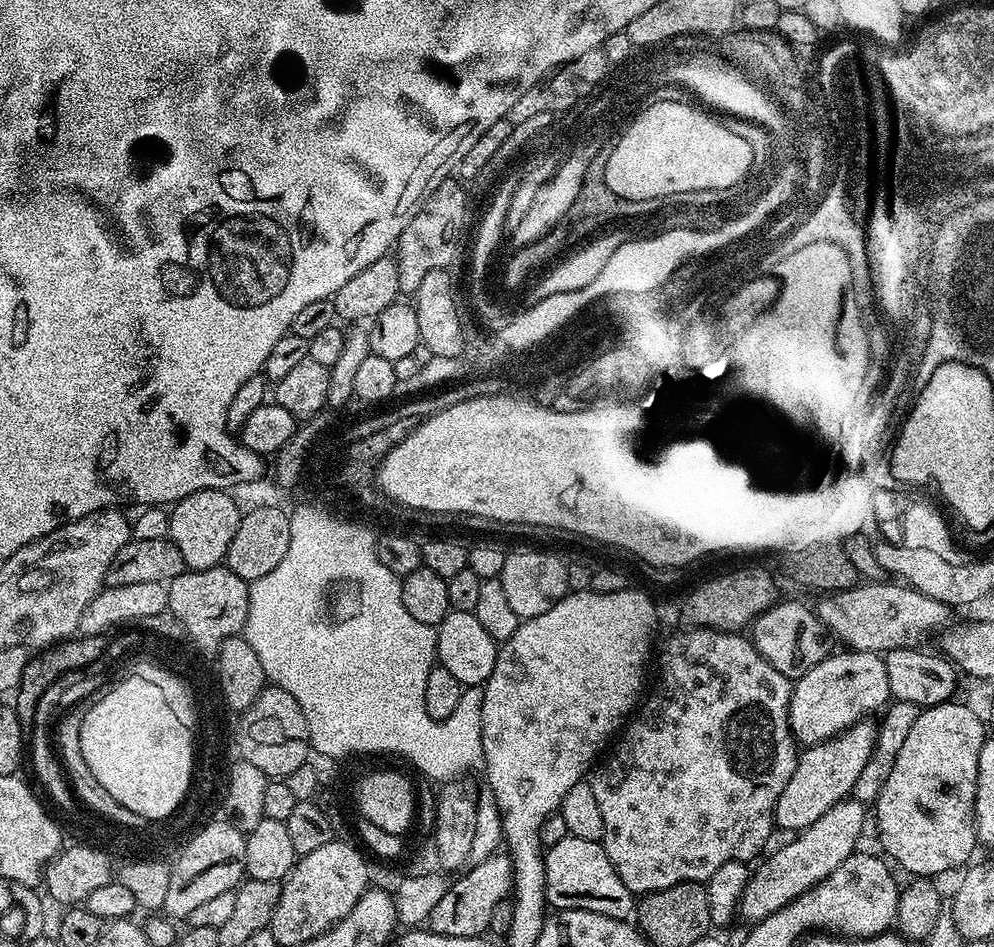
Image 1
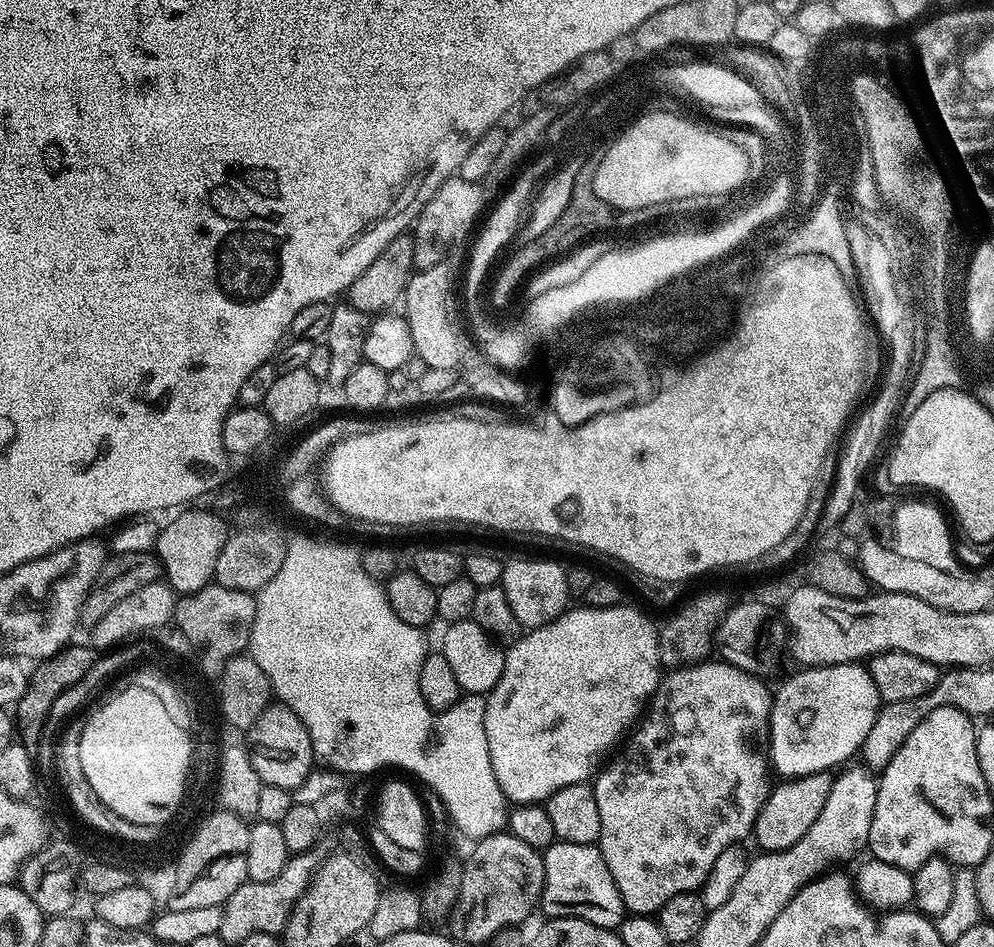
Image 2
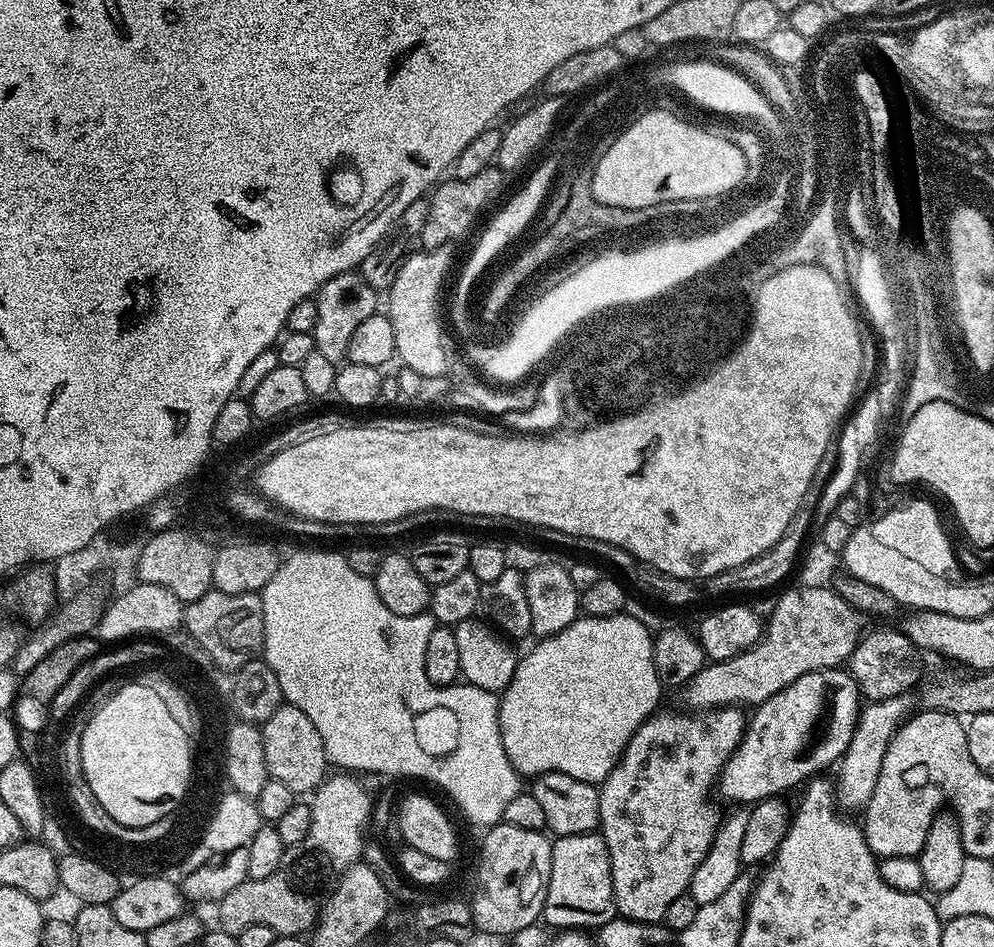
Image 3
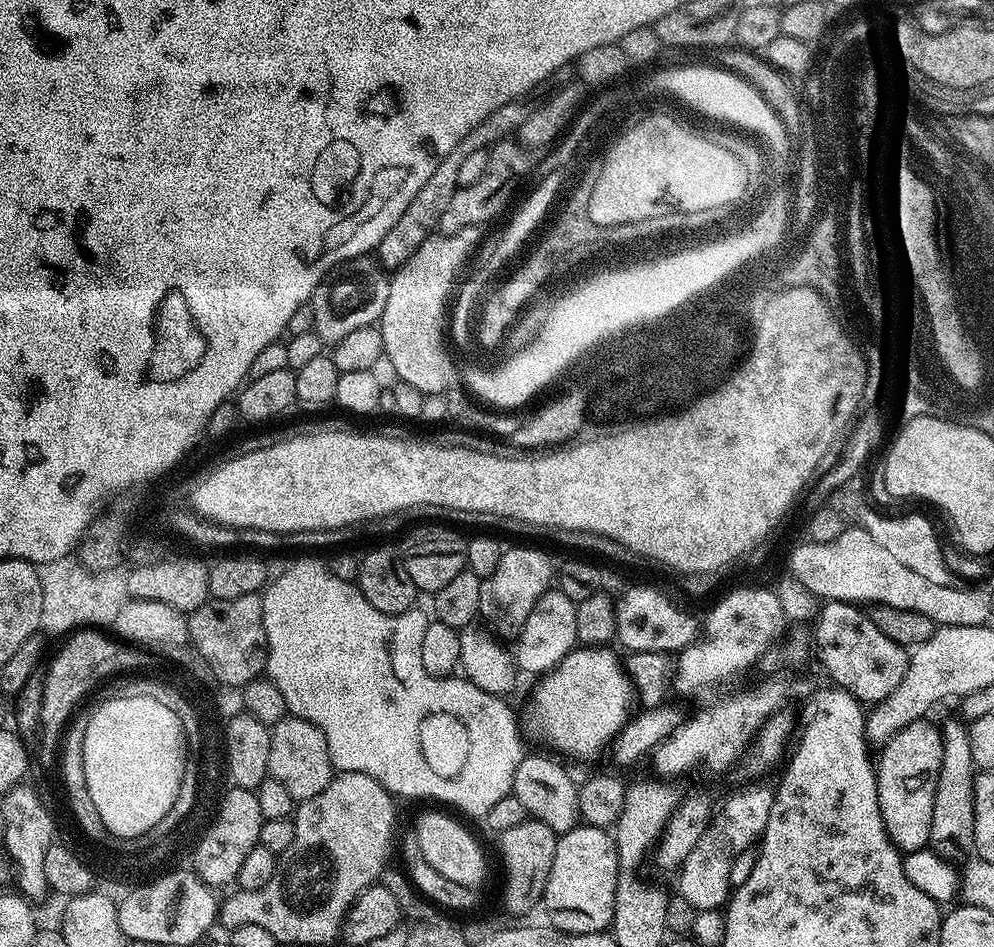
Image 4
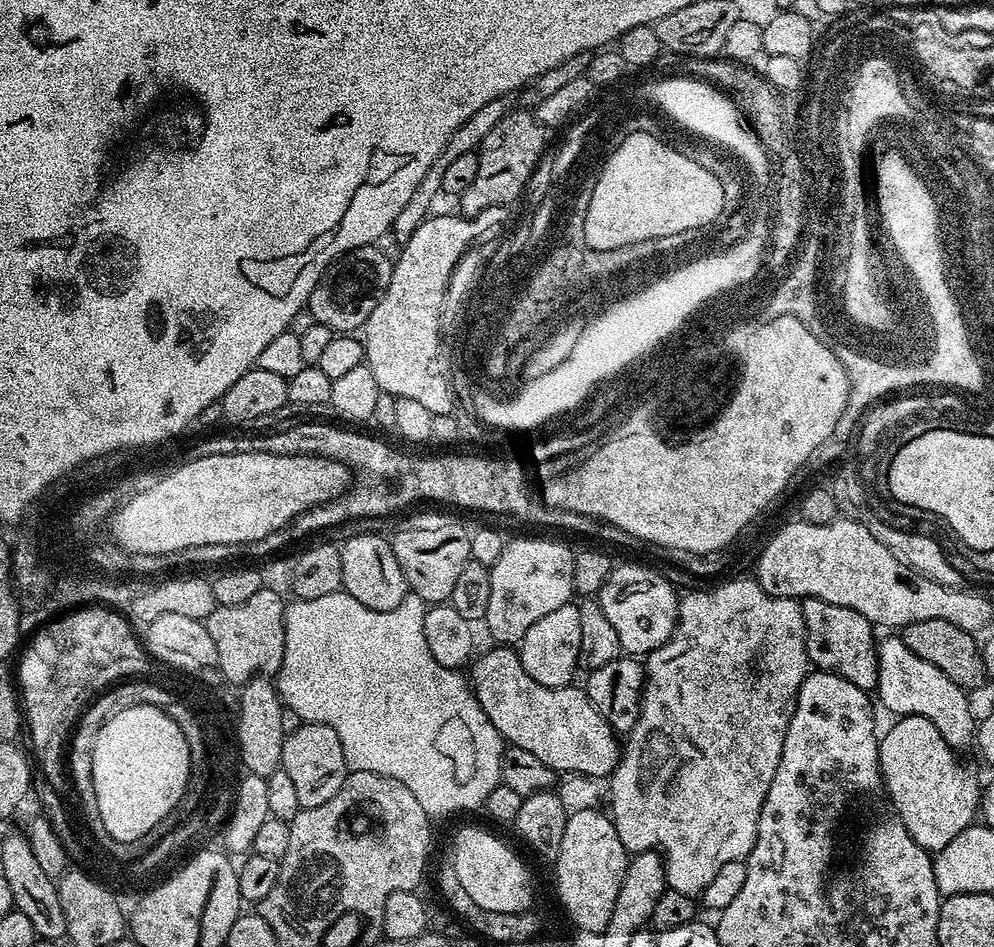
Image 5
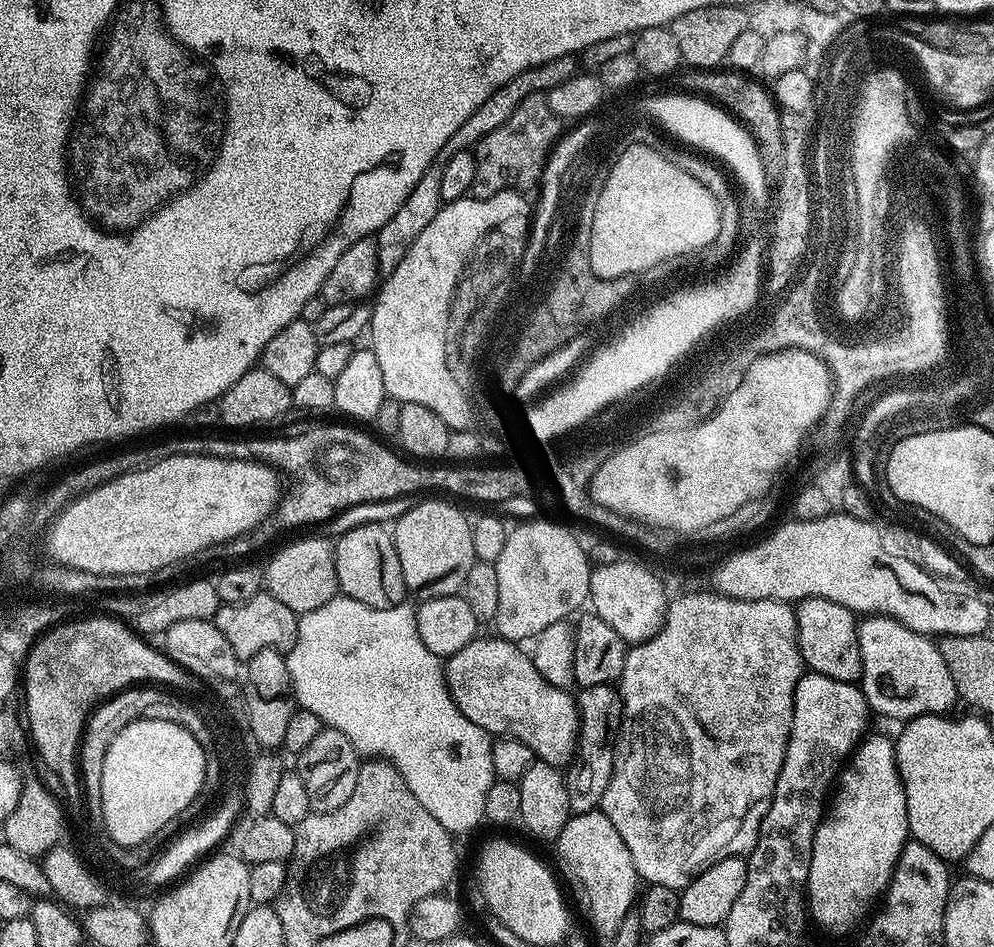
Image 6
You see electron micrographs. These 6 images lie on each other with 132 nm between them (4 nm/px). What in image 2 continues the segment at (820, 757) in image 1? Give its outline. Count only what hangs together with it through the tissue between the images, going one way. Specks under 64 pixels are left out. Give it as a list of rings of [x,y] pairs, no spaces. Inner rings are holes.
[[[827,772],[816,776],[798,776],[785,779],[780,785],[773,787],[760,808],[754,829],[754,841],[757,849],[765,853],[785,851],[794,846],[808,830],[814,826],[822,806],[826,806],[826,794],[830,794],[833,777]]]

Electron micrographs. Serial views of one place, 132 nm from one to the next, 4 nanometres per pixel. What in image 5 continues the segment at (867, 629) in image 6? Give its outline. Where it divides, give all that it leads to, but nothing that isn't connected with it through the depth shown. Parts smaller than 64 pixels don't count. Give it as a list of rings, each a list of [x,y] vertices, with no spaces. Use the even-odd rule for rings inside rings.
[[[888,634],[888,636],[879,641],[876,657],[878,658],[878,682],[874,689],[875,695],[880,695],[880,700],[893,712],[893,717],[901,716],[921,716],[930,722],[934,722],[934,726],[938,726],[938,734],[942,734],[942,738],[946,738],[946,742],[954,750],[960,748],[973,747],[976,739],[977,717],[972,717],[972,704],[968,701],[969,693],[965,689],[959,688],[954,682],[950,682],[950,678],[942,670],[938,670],[938,666],[930,666],[930,662],[926,662],[926,658],[918,658],[918,654],[914,654],[914,650],[910,650],[906,646],[906,642],[900,640],[899,635]]]

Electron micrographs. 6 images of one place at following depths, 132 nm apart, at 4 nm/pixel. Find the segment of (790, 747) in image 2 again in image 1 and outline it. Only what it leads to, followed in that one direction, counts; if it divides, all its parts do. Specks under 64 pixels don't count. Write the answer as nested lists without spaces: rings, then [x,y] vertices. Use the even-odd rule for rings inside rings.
[[[851,650],[833,651],[822,662],[818,662],[818,666],[814,666],[814,670],[810,670],[807,674],[795,681],[792,686],[792,702],[788,707],[788,717],[790,718],[790,726],[792,727],[792,735],[796,737],[797,741],[804,746],[813,746],[821,744],[823,740],[832,740],[835,736],[841,736],[847,728],[854,726],[859,720],[869,719],[873,714],[871,712],[879,713],[881,709],[889,703],[892,691],[890,690],[890,681],[886,678],[886,662],[883,655],[878,652],[853,652]]]

